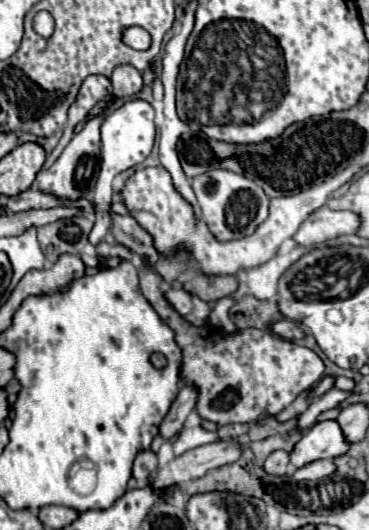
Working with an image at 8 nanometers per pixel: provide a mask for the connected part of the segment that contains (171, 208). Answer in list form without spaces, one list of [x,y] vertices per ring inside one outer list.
[[[148,167],[142,171],[136,171],[126,185],[122,187],[120,199],[128,207],[130,215],[136,217],[136,221],[154,237],[156,249],[164,253],[172,253],[176,247],[186,247],[192,251],[192,259],[202,265],[202,271],[208,275],[234,275],[238,269],[250,269],[264,261],[268,261],[280,243],[288,237],[294,237],[300,223],[310,217],[316,209],[324,207],[328,199],[334,195],[340,185],[346,183],[344,173],[338,177],[332,177],[330,181],[324,181],[322,185],[314,185],[314,189],[306,189],[306,193],[298,193],[294,197],[278,197],[270,201],[270,215],[268,219],[254,231],[254,235],[244,237],[242,241],[214,241],[212,233],[204,227],[204,223],[194,215],[194,209],[178,197],[176,189],[172,187],[170,175],[162,167]]]

